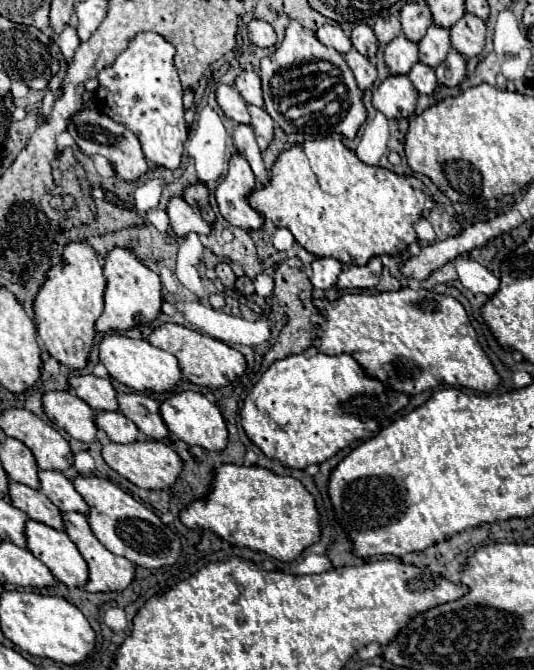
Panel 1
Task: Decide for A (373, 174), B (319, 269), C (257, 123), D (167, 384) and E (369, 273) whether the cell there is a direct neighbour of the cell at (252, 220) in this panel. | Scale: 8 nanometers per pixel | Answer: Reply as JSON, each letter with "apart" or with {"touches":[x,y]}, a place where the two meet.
{"A":{"touches":[252,206]},"B":"apart","C":"apart","D":"apart","E":"apart"}

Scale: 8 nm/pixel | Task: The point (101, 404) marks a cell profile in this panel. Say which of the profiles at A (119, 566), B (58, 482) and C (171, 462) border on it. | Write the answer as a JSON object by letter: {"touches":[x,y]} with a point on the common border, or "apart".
{"A":"apart","B":"apart","C":"apart"}

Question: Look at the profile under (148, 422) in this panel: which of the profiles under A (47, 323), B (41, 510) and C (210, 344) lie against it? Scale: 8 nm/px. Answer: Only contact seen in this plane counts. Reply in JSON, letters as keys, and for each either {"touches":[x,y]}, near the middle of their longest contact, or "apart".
{"A":"apart","B":"apart","C":"apart"}

